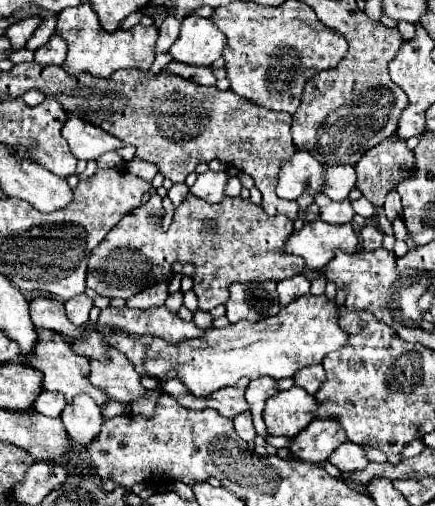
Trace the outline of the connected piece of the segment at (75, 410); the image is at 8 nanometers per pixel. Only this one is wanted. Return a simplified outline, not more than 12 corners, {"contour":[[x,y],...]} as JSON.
{"contour":[[76,396],[60,418],[72,440],[92,444],[104,424],[90,396]]}

